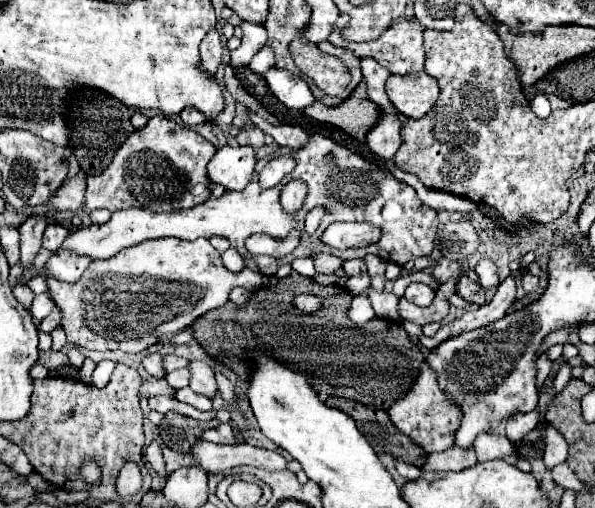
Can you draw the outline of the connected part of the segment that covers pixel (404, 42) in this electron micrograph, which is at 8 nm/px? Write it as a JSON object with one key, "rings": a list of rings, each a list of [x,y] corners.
{"rings":[[[340,16],[338,18],[338,24],[336,24],[336,30],[328,36],[328,40],[336,46],[342,46],[342,48],[348,48],[352,50],[358,58],[364,58],[364,56],[370,56],[370,58],[376,58],[380,60],[380,64],[384,68],[388,68],[392,74],[414,74],[414,72],[420,72],[424,68],[424,47],[423,47],[423,32],[424,28],[420,24],[408,24],[408,22],[402,22],[402,24],[396,24],[388,30],[384,30],[380,34],[380,38],[376,40],[370,40],[370,42],[364,42],[364,44],[356,44],[356,42],[350,42],[342,36],[342,30],[346,28],[348,24],[348,18],[346,16]]]}

